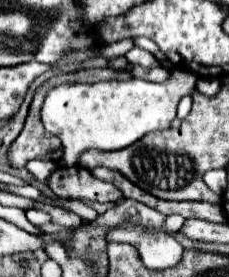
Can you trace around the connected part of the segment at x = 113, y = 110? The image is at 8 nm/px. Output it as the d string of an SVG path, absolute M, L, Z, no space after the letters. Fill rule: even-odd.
M174 67L170 77L164 83L150 83L144 79L128 79L128 81L98 81L98 83L62 83L48 91L44 103L42 103L42 123L48 133L56 135L64 145L64 161L62 165L76 165L80 153L88 149L100 149L100 151L116 151L124 149L132 143L136 143L140 137L144 137L150 131L168 129L176 117L176 105L182 97L192 95L198 75Z

